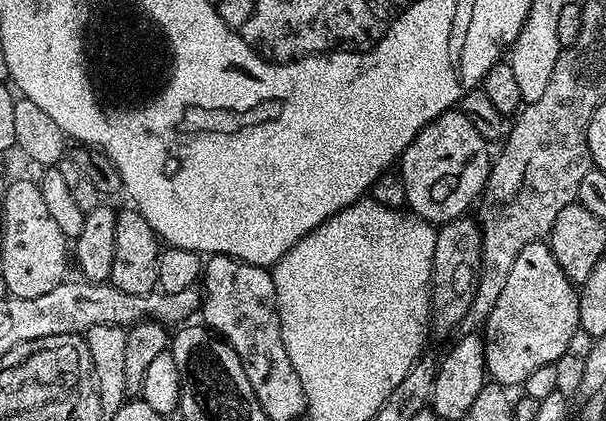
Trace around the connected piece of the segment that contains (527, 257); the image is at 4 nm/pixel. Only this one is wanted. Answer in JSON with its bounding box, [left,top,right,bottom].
[481,241,579,389]

